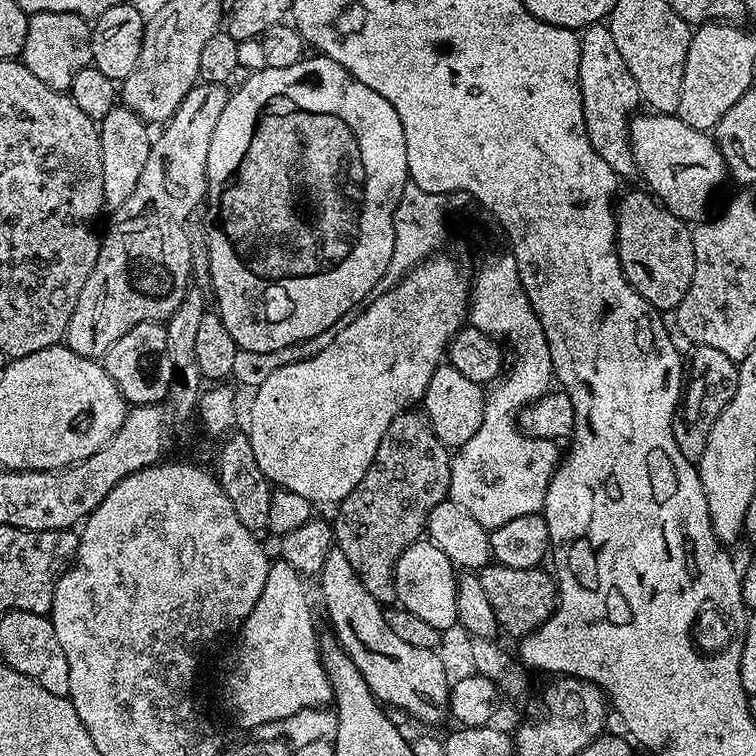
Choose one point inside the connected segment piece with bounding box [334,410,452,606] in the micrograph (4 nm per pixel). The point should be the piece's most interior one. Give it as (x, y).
(410, 474)

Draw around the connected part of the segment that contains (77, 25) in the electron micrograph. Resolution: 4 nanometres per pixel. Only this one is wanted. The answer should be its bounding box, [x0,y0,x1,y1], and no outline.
[22,12,92,92]

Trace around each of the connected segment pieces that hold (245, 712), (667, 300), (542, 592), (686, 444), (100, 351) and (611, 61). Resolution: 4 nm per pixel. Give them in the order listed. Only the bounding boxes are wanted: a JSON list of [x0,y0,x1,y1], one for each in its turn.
[[224,559,333,728],[614,190,694,310],[479,562,558,638],[672,344,738,462],[66,83,229,361],[578,23,641,178]]

